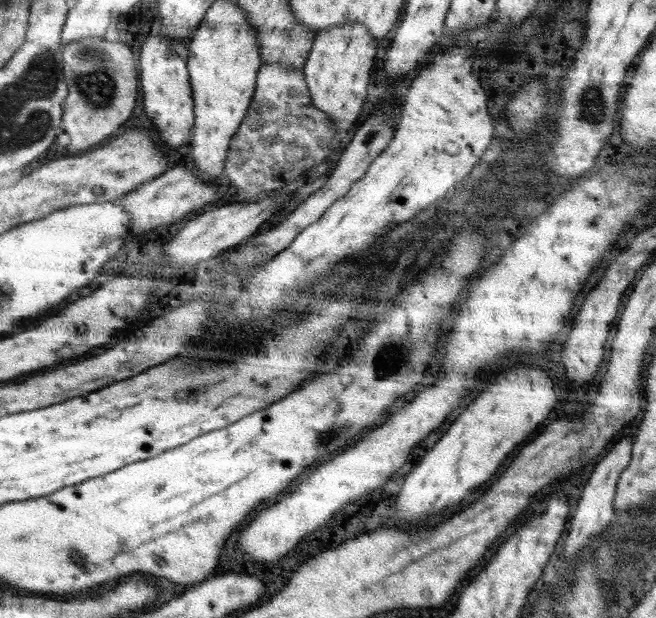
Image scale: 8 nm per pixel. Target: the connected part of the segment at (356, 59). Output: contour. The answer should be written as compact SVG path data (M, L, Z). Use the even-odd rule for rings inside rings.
M352 22L315 34L310 54L303 66L304 80L308 84L312 104L332 120L338 139L357 123L362 112L377 46L378 42L364 26Z

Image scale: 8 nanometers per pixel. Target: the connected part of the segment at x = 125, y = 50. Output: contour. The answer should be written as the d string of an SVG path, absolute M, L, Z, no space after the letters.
M83 38L66 44L62 56L68 94L61 104L61 124L63 131L70 136L68 152L76 154L96 146L120 126L127 125L136 106L139 68L128 46L119 41L108 42L104 38Z

